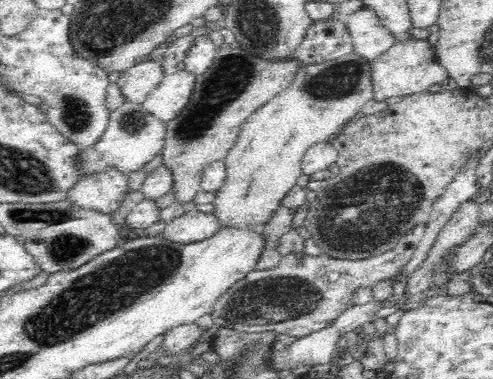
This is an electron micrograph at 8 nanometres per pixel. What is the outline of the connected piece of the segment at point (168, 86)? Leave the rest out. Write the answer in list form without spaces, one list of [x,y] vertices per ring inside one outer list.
[[[186,70],[165,74],[159,86],[142,103],[157,118],[168,124],[188,107],[196,87],[197,75]]]

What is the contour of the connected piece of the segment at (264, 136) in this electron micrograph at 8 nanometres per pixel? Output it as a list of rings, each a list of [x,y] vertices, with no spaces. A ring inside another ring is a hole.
[[[354,51],[320,64],[304,64],[288,88],[278,92],[242,126],[238,142],[225,158],[228,178],[213,203],[216,207],[214,213],[220,217],[220,223],[266,224],[281,206],[282,198],[296,185],[296,179],[303,173],[301,162],[305,150],[313,144],[330,141],[352,118],[361,114],[362,108],[370,100],[375,99],[372,75],[371,60]]]

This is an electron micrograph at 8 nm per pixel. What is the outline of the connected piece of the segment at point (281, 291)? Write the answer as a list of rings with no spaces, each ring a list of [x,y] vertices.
[[[426,221],[419,222],[414,228],[411,228],[395,245],[392,250],[388,250],[388,252],[383,252],[382,254],[371,256],[368,258],[363,258],[360,260],[350,260],[350,259],[339,259],[339,258],[332,258],[329,257],[326,254],[321,254],[318,256],[311,256],[310,254],[305,253],[296,253],[296,254],[290,254],[290,256],[284,256],[280,259],[280,262],[276,268],[272,268],[272,270],[254,270],[254,272],[251,272],[246,276],[246,278],[243,278],[240,280],[240,282],[236,282],[234,286],[231,286],[220,298],[214,303],[213,310],[212,310],[212,317],[217,326],[220,325],[230,325],[234,328],[240,329],[241,332],[266,332],[266,331],[272,331],[276,332],[277,334],[284,334],[288,335],[290,337],[297,337],[302,338],[304,336],[308,336],[310,334],[313,334],[314,332],[317,332],[317,330],[320,330],[327,326],[327,322],[329,320],[332,320],[342,312],[345,311],[346,308],[350,305],[350,294],[352,294],[353,290],[356,287],[362,286],[362,285],[370,285],[370,287],[374,286],[375,282],[379,278],[384,277],[393,277],[396,272],[401,270],[412,258],[412,255],[414,254],[414,251],[418,248],[418,245],[420,242],[422,242],[422,238],[425,234],[426,230]]]

